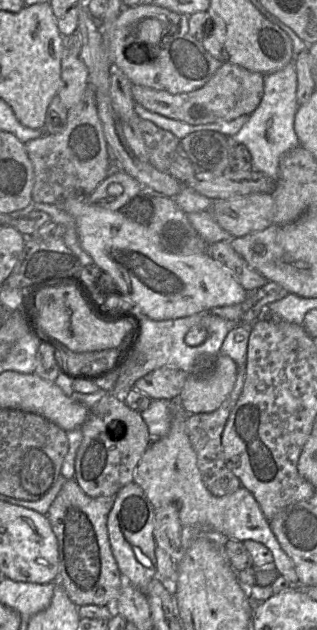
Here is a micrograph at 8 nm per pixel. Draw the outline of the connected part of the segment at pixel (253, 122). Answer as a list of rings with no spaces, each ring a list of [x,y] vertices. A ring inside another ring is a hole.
[[[294,60],[283,69],[264,74],[264,92],[258,107],[233,139],[246,146],[252,158],[252,170],[276,180],[281,158],[299,146],[294,130],[295,114],[299,108],[296,98],[297,74]]]

